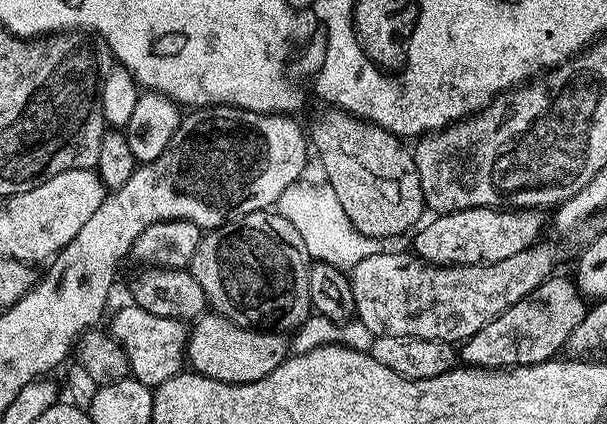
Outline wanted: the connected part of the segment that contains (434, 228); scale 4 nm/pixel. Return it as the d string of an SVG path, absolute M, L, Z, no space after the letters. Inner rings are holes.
M470 208L445 212L431 218L435 220L428 219L414 233L416 236L413 252L420 261L430 265L495 263L499 259L532 247L531 239L539 232L539 220L535 216L538 215L531 210L498 208Z

